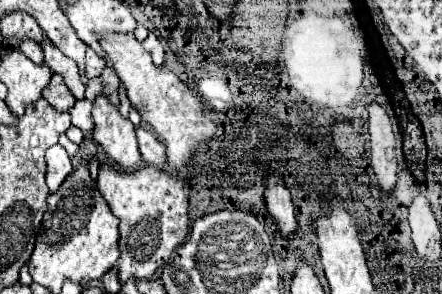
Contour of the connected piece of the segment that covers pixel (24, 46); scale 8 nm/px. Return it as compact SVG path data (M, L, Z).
M22 39L18 45L16 45L16 49L20 49L28 59L32 59L34 63L44 63L44 57L42 57L42 49L40 49L40 45L36 43L36 41L32 41L32 39Z

